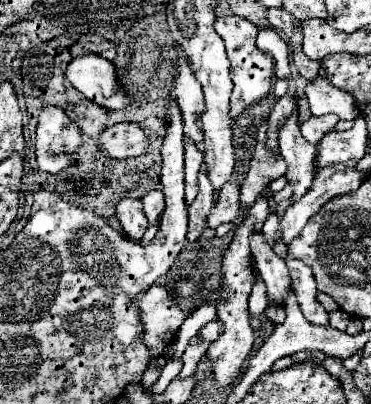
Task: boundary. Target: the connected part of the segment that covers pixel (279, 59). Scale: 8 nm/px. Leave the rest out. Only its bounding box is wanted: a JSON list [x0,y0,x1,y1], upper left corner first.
[256,28,290,78]

